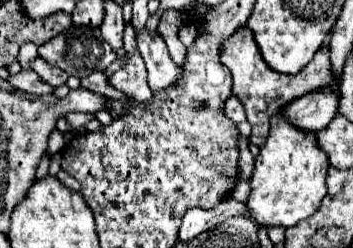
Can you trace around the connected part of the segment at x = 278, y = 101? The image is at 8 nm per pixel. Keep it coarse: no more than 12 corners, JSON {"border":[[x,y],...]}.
{"border":[[249,27],[223,41],[221,63],[261,147],[269,117],[337,81],[329,47],[297,75],[265,65]]}

